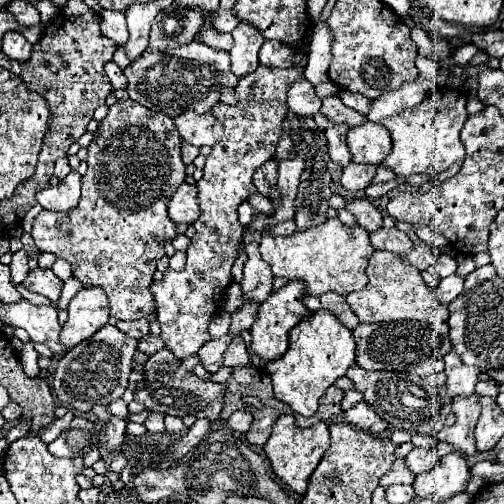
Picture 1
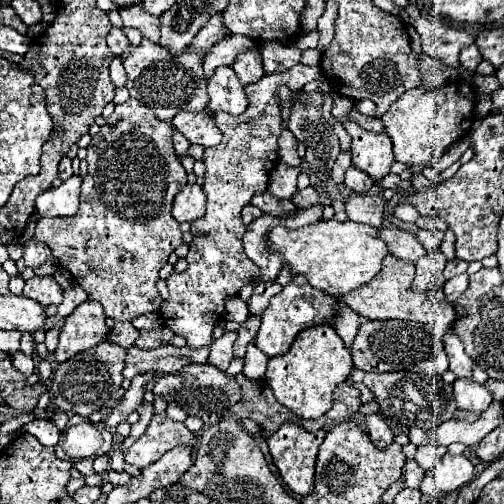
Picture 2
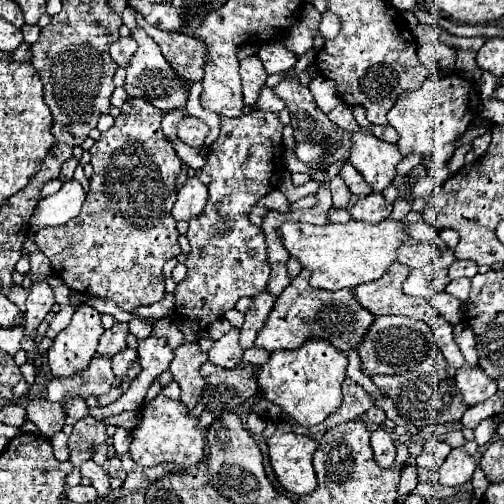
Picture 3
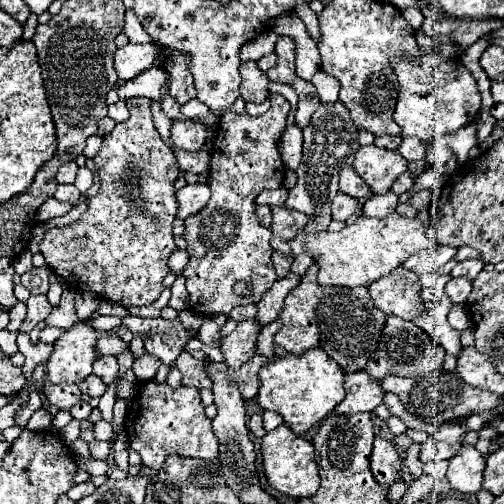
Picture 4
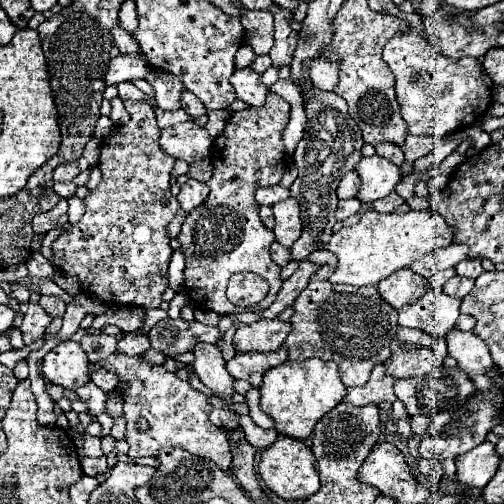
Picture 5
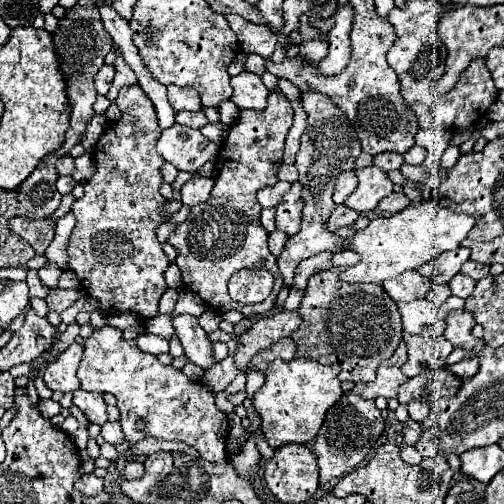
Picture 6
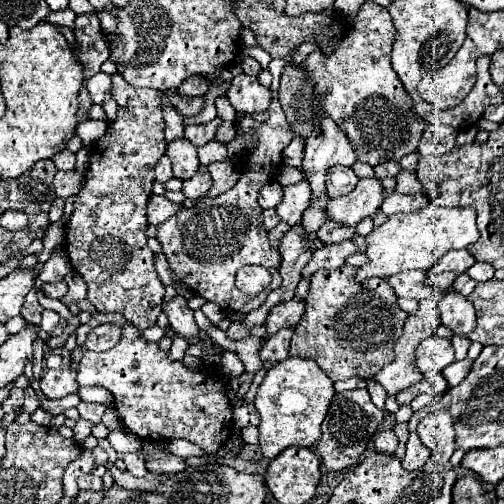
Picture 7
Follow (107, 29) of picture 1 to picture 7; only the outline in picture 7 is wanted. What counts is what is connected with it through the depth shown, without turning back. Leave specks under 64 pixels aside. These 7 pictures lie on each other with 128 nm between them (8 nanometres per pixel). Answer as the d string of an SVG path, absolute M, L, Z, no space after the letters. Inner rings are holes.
M98 72L88 80L88 92L94 104L104 104L110 98L110 88L112 88L112 74Z

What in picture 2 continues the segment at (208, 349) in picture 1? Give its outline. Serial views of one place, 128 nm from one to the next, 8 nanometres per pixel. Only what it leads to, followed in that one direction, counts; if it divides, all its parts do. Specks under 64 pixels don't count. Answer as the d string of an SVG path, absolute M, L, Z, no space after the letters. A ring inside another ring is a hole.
M226 332L218 340L214 340L212 346L210 346L208 364L216 366L218 370L226 370L228 364L230 364L230 360L232 360L232 344L234 344L236 336L238 336L236 332Z

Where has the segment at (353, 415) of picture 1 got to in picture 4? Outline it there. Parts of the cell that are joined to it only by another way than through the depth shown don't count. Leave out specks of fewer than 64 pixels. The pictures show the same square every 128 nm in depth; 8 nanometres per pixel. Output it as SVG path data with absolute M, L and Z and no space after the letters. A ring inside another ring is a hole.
M382 436L374 438L374 450L370 456L370 468L380 484L392 484L402 474L402 460L394 444Z

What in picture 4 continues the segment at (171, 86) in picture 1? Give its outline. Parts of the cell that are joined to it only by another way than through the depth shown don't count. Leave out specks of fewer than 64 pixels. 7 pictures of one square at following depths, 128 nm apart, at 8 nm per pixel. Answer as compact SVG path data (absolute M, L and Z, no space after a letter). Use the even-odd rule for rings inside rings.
M128 10L128 12L126 12L124 34L128 36L128 40L144 40L144 42L150 42L148 32L144 32L144 26L140 24L140 20L136 18L136 14L134 14L132 10ZM158 64L144 70L144 74L124 82L118 90L120 100L130 100L134 96L144 96L148 100L160 102L160 100L164 100L166 94L168 94L168 76L166 76L164 68L160 68Z

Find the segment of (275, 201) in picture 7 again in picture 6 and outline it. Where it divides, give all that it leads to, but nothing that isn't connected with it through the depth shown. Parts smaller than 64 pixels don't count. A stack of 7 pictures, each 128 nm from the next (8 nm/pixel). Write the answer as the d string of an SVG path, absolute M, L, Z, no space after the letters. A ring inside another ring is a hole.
M278 182L278 184L274 184L274 186L262 188L260 194L258 194L260 206L262 206L262 208L276 208L276 206L282 202L284 194L288 192L288 188L290 188L288 182Z

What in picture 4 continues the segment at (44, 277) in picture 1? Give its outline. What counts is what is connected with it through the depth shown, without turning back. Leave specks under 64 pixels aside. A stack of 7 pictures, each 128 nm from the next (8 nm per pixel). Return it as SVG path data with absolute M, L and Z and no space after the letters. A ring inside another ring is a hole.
M30 294L26 306L28 306L28 316L26 316L26 320L22 322L20 332L30 332L30 330L32 330L38 322L42 322L42 320L50 314L50 310L52 310L52 306L50 306L46 294Z

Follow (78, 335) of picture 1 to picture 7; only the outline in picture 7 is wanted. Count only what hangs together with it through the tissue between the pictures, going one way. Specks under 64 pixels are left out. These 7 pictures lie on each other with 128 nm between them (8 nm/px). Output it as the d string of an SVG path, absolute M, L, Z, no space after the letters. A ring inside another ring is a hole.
M58 368L58 370L46 370L46 374L40 380L40 388L46 394L46 398L62 398L66 394L78 392L76 382L76 370L72 368Z

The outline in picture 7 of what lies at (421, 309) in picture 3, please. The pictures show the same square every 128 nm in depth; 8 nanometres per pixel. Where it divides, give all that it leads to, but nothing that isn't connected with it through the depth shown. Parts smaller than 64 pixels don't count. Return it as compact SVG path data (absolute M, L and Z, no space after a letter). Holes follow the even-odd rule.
M424 270L400 272L400 274L392 276L392 278L388 278L388 284L392 286L392 290L394 290L394 294L398 298L424 300L434 292L434 288L426 280L426 272Z

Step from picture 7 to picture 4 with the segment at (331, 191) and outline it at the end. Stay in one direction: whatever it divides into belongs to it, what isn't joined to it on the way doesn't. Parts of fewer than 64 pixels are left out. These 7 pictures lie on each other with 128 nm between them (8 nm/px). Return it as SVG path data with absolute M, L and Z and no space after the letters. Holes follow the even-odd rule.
M346 166L340 170L340 190L358 200L366 200L372 196L372 190L368 188L368 184L358 176L358 172L352 166Z

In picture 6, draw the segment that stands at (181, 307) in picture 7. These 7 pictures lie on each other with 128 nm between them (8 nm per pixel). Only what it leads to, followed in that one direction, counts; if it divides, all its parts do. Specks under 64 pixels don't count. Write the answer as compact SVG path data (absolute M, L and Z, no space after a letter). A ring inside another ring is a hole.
M182 314L172 320L176 336L180 338L180 344L186 350L186 358L200 366L202 370L210 370L216 364L212 342L208 340L208 334L200 328L196 316Z

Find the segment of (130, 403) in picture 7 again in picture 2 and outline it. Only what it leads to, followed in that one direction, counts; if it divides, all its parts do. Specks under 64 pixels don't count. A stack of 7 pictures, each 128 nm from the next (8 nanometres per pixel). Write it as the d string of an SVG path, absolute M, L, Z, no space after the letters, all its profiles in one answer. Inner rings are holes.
M162 412L152 418L146 432L128 448L124 458L126 464L144 468L154 464L162 458L164 452L180 444L194 446L194 434L184 426L184 422L172 422Z

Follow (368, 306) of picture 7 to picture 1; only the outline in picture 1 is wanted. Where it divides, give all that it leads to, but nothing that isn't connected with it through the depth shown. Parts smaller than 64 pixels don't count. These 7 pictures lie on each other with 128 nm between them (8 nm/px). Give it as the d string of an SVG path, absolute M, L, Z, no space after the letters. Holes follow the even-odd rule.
M292 280L288 282L284 288L272 292L268 296L268 300L264 300L258 308L258 316L250 328L250 354L258 356L264 362L276 360L280 358L286 348L288 348L288 332L306 316L310 316L310 310L302 304L302 296L304 296L304 284L300 284L300 280Z

